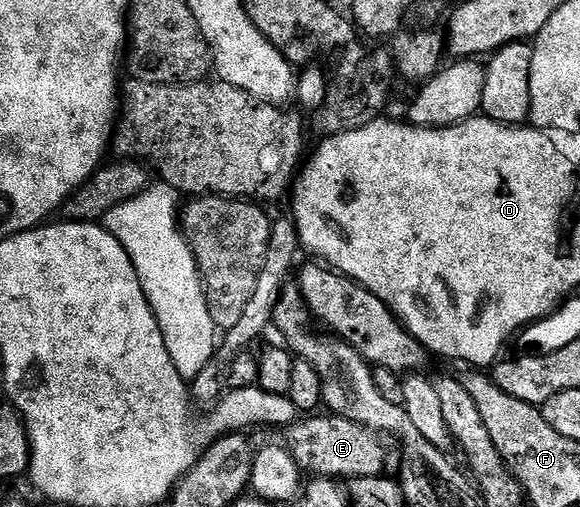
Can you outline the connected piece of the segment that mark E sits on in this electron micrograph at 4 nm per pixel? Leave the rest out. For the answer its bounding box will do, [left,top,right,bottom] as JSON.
[284,414,387,481]

